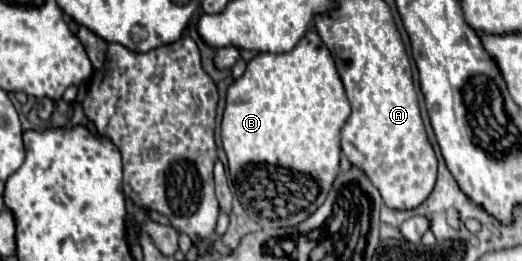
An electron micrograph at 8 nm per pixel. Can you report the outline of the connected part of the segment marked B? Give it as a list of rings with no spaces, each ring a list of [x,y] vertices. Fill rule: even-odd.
[[[309,28],[291,52],[263,52],[247,64],[245,74],[227,90],[221,140],[229,160],[229,176],[237,190],[237,200],[251,220],[261,228],[297,226],[323,204],[339,172],[341,128],[349,114],[351,106],[335,70],[335,62],[315,28]]]

